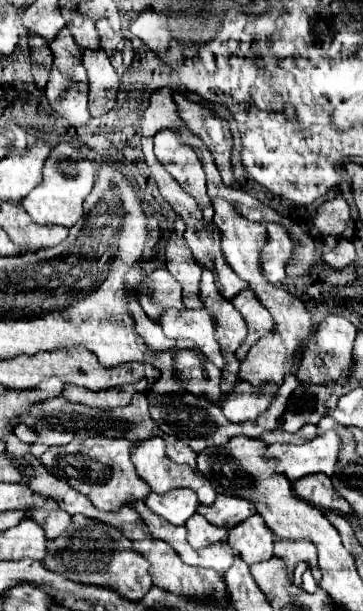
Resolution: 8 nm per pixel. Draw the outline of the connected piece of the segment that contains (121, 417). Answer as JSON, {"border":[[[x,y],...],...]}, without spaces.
{"border":[[[137,395],[137,399],[133,399],[131,407],[117,409],[117,411],[97,411],[97,409],[89,409],[89,407],[81,407],[81,405],[75,405],[75,403],[63,401],[63,397],[57,397],[57,399],[51,399],[51,401],[39,403],[37,407],[31,407],[27,417],[19,419],[17,423],[25,423],[39,433],[39,439],[31,445],[31,455],[35,455],[35,457],[39,457],[51,445],[65,445],[73,439],[87,439],[87,437],[95,437],[95,435],[125,437],[125,439],[131,439],[131,441],[149,439],[151,435],[159,435],[161,439],[165,439],[169,459],[173,459],[175,463],[187,463],[195,469],[197,453],[185,441],[181,441],[181,439],[177,439],[169,433],[163,433],[159,429],[159,425],[149,415],[149,403],[147,403],[145,395]]]}

